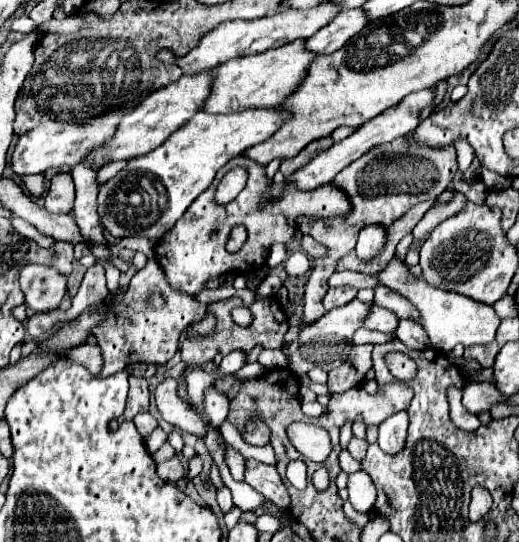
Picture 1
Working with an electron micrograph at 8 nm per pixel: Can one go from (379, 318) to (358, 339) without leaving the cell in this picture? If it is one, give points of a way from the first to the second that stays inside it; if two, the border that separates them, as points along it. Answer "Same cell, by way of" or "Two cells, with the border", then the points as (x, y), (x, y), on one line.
Two cells, with the border (363, 325), (365, 328), (371, 331), (379, 331), (387, 334), (395, 332)

